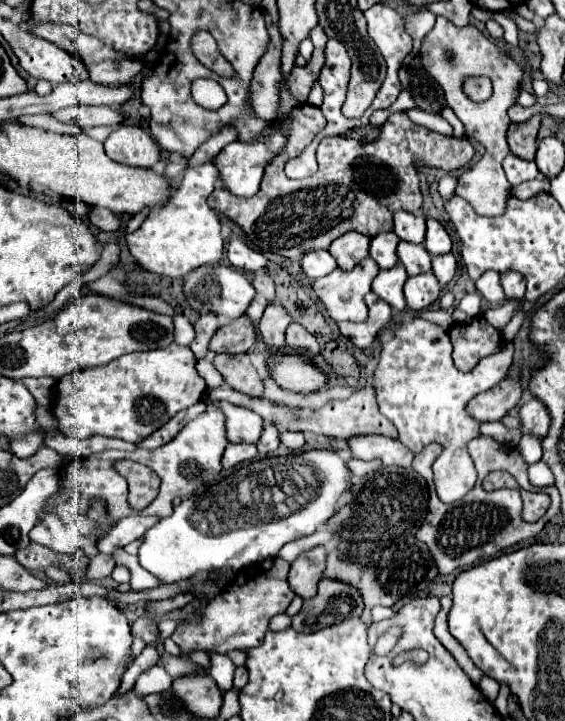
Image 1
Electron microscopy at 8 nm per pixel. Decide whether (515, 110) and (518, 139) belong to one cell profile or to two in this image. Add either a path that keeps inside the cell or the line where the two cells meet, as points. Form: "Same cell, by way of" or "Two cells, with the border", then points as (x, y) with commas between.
Two cells, with the border (511, 122), (525, 122), (526, 120), (529, 120), (532, 116), (535, 116), (536, 114), (542, 114)

